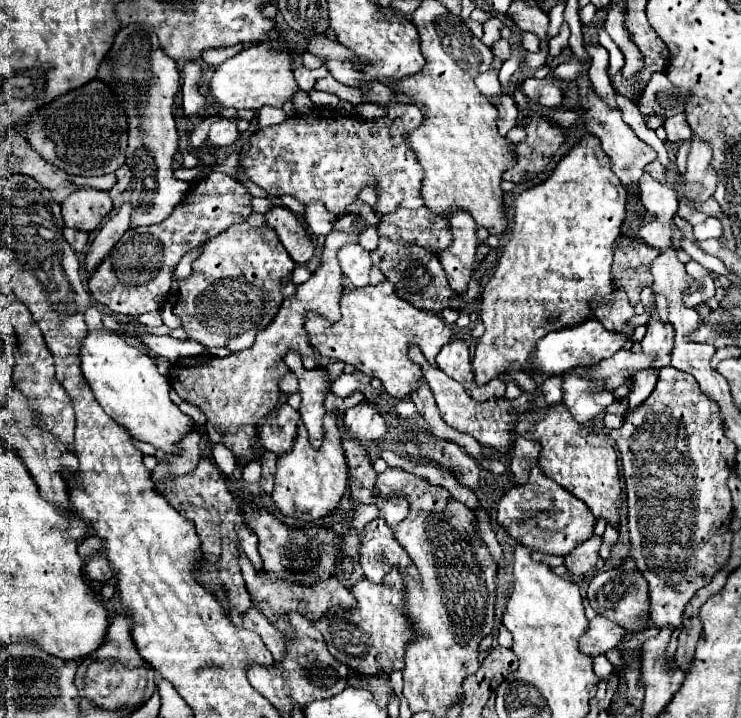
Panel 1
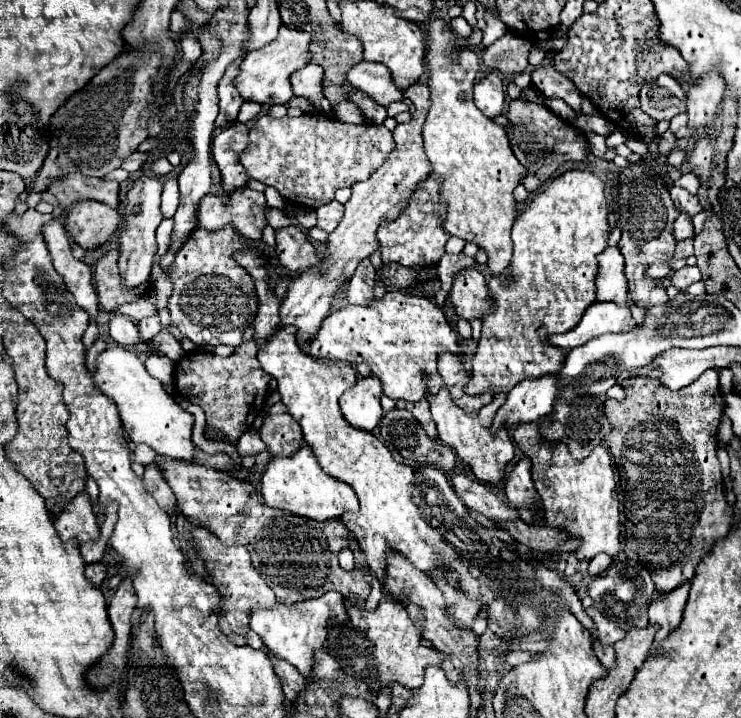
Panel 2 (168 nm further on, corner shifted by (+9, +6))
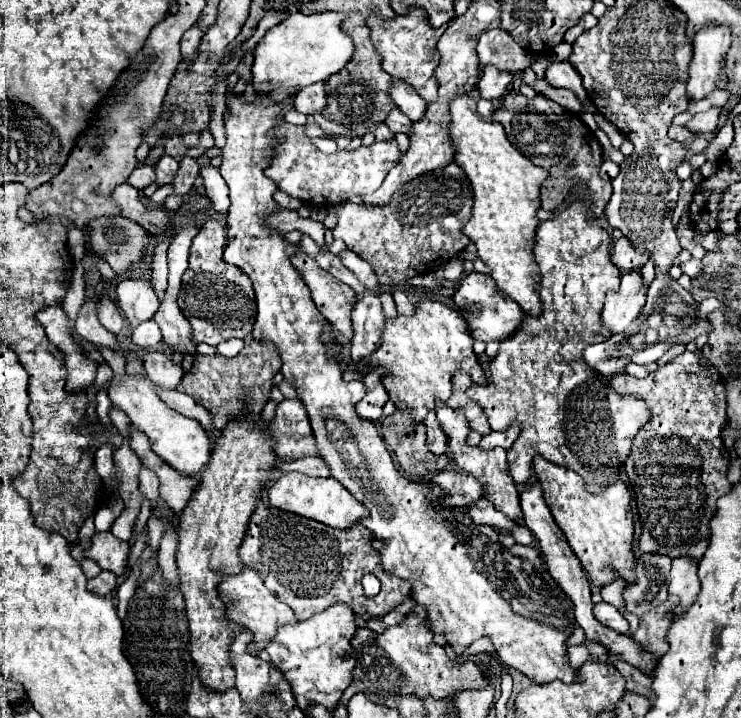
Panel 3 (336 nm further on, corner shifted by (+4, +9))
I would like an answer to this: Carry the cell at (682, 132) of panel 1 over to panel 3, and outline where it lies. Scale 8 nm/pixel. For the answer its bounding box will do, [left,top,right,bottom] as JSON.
[686,108,720,134]

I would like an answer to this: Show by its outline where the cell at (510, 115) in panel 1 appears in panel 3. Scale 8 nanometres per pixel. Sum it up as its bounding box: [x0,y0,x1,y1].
[478,66,512,100]

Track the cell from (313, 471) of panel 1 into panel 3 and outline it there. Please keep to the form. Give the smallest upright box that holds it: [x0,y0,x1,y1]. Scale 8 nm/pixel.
[268,472,368,528]

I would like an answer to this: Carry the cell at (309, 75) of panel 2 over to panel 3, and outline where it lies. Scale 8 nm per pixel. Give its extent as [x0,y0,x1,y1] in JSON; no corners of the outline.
[294,82,326,114]

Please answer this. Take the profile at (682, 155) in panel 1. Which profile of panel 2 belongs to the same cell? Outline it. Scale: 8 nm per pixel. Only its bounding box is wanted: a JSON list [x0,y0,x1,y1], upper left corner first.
[674,172,700,195]

